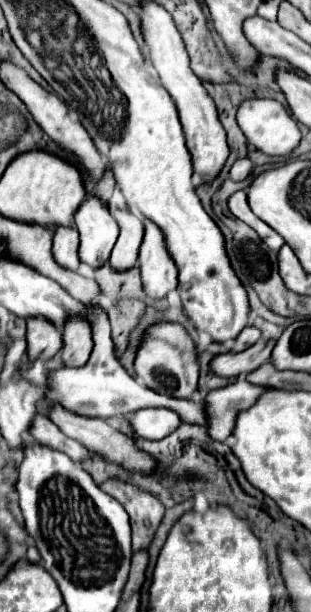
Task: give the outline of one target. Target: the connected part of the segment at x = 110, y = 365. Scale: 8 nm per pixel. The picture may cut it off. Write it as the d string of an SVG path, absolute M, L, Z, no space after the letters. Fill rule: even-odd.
M86 306L86 308L90 310L90 314L94 314L94 318L90 318L90 322L94 322L92 336L96 336L90 360L86 362L86 366L62 368L58 372L52 372L50 378L48 378L48 386L58 390L60 394L64 394L62 400L60 400L60 404L64 408L78 412L82 416L92 416L92 418L122 418L122 416L134 414L134 410L140 410L140 408L162 406L162 408L176 410L184 422L206 424L202 406L196 406L190 400L178 400L178 398L162 396L162 394L158 394L158 392L154 392L146 386L140 386L132 376L128 376L128 372L118 362L118 356L114 354L114 342L108 342L108 338L106 338L106 336L110 336L110 322L108 322L106 312L98 306ZM98 336L104 336L104 338L98 338Z

